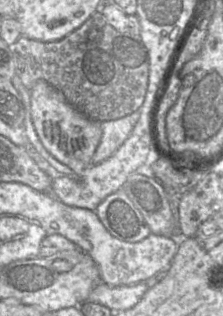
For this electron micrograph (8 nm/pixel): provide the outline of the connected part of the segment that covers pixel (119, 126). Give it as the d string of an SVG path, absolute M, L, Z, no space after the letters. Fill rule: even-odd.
M139 110L119 119L101 122L102 136L91 165L96 165L112 156L129 137L138 119Z

